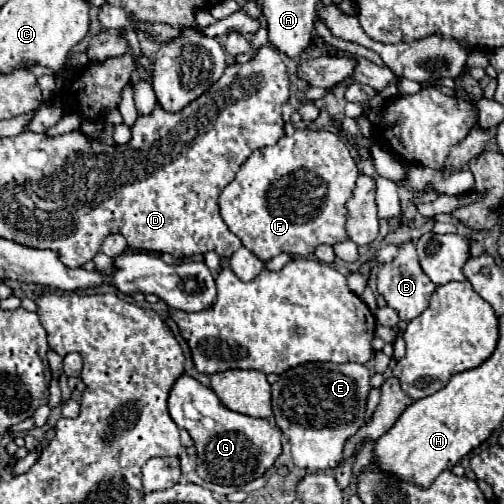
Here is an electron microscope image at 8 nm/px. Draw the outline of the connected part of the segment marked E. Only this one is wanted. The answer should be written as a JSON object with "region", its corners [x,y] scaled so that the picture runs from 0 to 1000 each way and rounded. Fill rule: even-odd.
{"region":[[[619,718],[567,734],[556,742],[552,758],[540,762],[540,810],[552,849],[579,881],[579,917],[607,937],[651,937],[679,917],[679,893],[694,865],[710,857],[722,841],[726,790],[734,778],[734,738],[718,722],[659,722],[659,718]]]}

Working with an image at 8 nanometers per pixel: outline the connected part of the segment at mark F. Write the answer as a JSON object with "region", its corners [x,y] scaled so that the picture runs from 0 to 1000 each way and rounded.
{"region":[[[587,258],[583,270],[560,270],[544,290],[528,290],[520,298],[508,298],[484,325],[480,333],[472,337],[468,353],[440,377],[437,385],[437,421],[440,421],[440,433],[444,440],[452,444],[452,452],[480,476],[484,488],[492,488],[512,512],[520,512],[524,520],[532,520],[536,512],[552,508],[556,500],[571,500],[579,508],[595,508],[595,512],[607,512],[615,508],[631,484],[667,484],[667,480],[679,480],[679,476],[690,476],[690,464],[683,456],[687,448],[687,397],[698,389],[698,377],[702,377],[702,361],[710,353],[710,333],[706,333],[706,321],[687,290],[687,282],[659,266],[659,262],[647,262],[647,258]]]}

